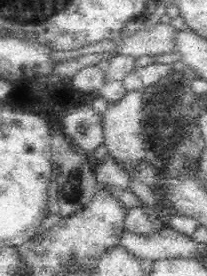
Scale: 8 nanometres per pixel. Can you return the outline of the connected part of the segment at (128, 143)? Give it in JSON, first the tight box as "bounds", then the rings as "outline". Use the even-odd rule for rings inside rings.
{"bounds":[104,92,145,179],"outline":[[[129,92],[119,103],[107,106],[104,116],[104,144],[108,150],[108,158],[115,161],[123,173],[135,179],[142,169],[145,156],[144,139],[142,138],[142,95],[141,92]]]}

